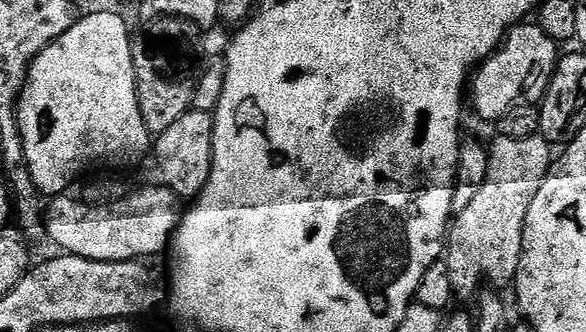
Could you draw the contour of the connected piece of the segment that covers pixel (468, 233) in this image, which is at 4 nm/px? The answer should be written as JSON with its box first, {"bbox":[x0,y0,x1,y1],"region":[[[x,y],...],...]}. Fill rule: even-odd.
{"bbox":[446,136,553,300],"region":[[[500,136],[493,144],[490,144],[490,165],[486,182],[474,194],[474,202],[466,206],[464,212],[455,217],[451,225],[448,239],[446,241],[446,263],[448,273],[452,279],[452,285],[459,299],[468,300],[477,295],[479,286],[483,280],[489,280],[489,285],[508,284],[511,285],[516,278],[516,272],[520,269],[522,258],[522,238],[524,237],[524,223],[530,214],[530,206],[542,186],[542,182],[550,169],[553,167],[552,160],[553,145],[549,144],[543,136],[531,136],[525,140],[515,140]]]}

